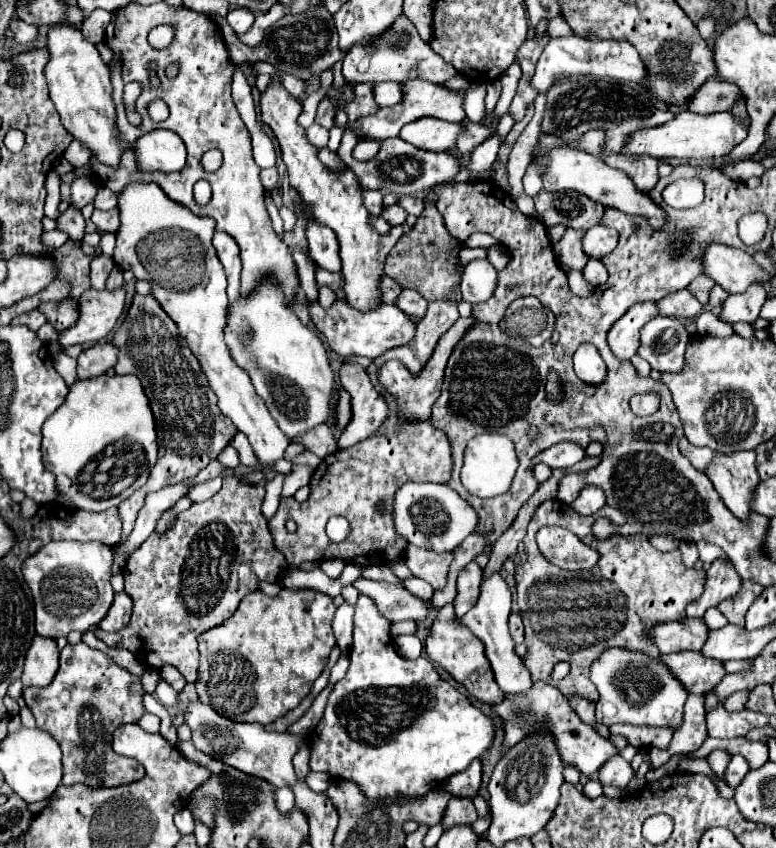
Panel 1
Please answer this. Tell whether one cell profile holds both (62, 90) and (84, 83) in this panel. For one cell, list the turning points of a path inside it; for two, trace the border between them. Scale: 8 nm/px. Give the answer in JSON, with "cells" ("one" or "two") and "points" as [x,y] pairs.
{"cells":"one","points":[[77,94]]}

